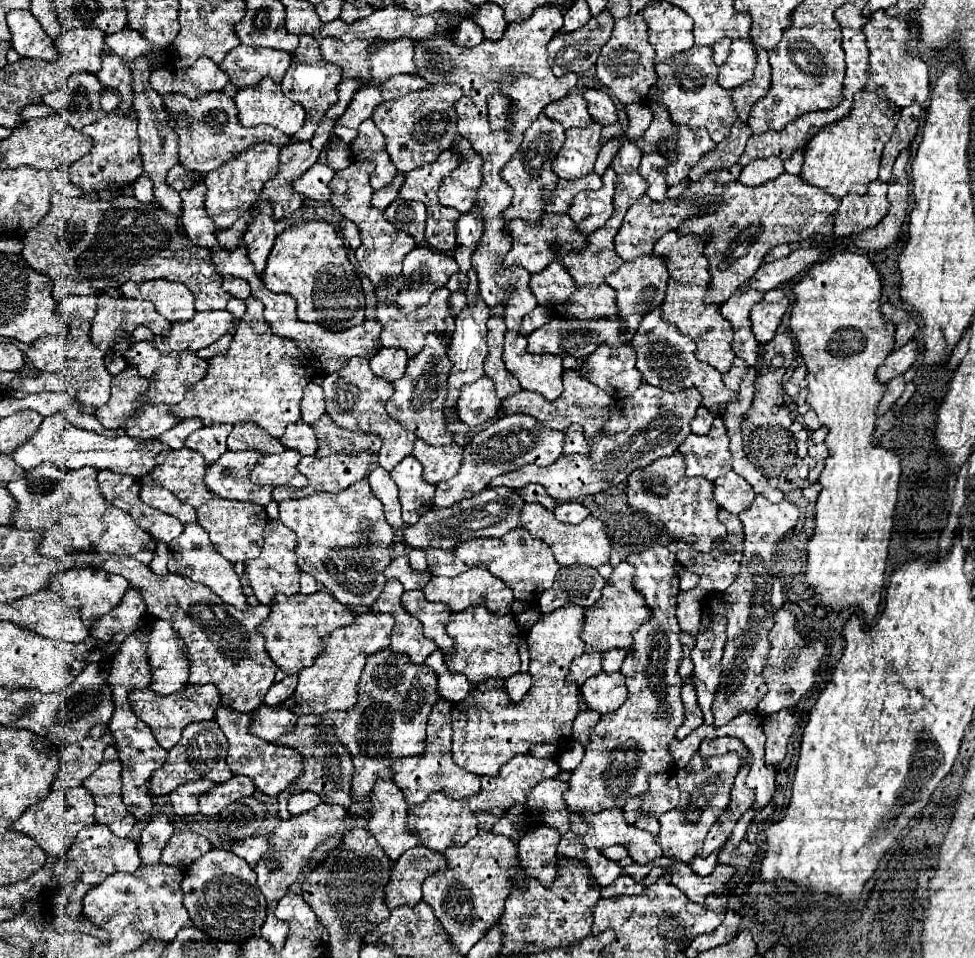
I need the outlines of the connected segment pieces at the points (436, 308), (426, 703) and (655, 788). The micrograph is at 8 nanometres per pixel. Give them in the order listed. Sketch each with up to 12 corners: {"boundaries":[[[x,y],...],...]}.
{"boundaries":[[[433,291],[429,303],[405,315],[379,301],[381,345],[415,357],[427,333],[451,335],[451,291]],[[383,649],[351,709],[323,715],[367,801],[397,759],[423,755],[435,673]],[[669,773],[649,777],[649,791],[627,799],[624,820],[677,807],[679,785]]]}

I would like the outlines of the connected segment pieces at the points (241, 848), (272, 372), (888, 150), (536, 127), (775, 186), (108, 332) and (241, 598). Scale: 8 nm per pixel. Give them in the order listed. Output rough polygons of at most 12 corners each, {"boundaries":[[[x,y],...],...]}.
{"boundaries":[[[253,835],[233,843],[231,851],[251,867],[267,853],[275,855],[269,835]],[[249,297],[229,351],[169,411],[281,437],[315,367]],[[919,105],[901,109],[901,119],[883,149],[879,181],[889,181],[893,163],[917,135]],[[545,113],[503,169],[513,201],[503,211],[539,225],[559,177],[551,163],[565,129]],[[791,173],[725,183],[677,227],[709,237],[705,303],[725,303],[775,245],[831,233],[839,203]],[[99,295],[91,343],[105,355],[137,325],[171,329],[147,299]],[[199,525],[168,544],[168,571],[249,609],[233,563]]]}

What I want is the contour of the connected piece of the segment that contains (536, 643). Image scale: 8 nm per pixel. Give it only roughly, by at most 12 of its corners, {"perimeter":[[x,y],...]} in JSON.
{"perimeter":[[585,609],[529,629],[533,685],[453,705],[453,761],[475,775],[531,743],[565,743],[579,713],[569,665]]}

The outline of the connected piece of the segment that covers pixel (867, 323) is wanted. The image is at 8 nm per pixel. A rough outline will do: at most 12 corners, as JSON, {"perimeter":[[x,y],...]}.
{"perimeter":[[835,253],[793,287],[829,427],[805,581],[877,615],[901,465],[873,443],[895,347],[881,275]]}

